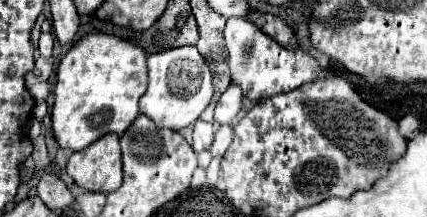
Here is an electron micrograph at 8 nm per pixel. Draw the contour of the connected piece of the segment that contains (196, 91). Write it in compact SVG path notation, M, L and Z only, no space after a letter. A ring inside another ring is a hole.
M194 46L170 48L148 56L148 90L140 98L140 112L160 128L182 130L194 124L212 100L212 74Z

